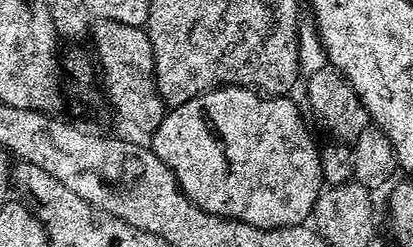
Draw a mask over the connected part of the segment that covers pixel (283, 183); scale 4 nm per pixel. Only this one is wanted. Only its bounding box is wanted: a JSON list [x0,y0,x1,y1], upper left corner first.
[149,86,324,230]

